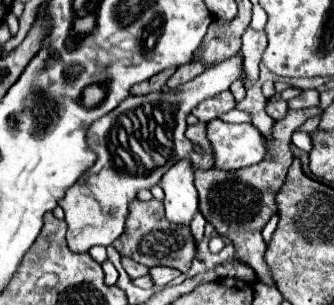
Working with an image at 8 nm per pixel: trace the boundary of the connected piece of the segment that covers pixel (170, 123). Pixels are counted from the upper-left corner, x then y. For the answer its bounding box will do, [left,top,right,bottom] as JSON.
[59,54,245,254]

